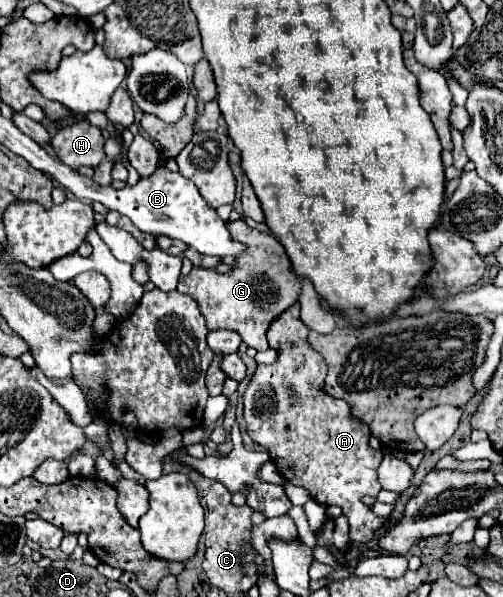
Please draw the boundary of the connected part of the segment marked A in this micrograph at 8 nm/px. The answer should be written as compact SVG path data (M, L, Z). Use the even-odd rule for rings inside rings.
M300 304L290 306L280 318L276 318L268 330L270 348L278 350L276 362L268 366L258 366L252 374L246 392L244 392L244 420L246 432L254 444L268 450L270 460L276 464L278 472L296 486L304 486L310 490L312 498L326 506L340 506L350 522L350 538L352 542L370 542L374 534L384 530L386 520L380 520L368 506L362 504L364 494L376 496L382 488L376 480L376 472L382 460L382 452L370 448L370 430L362 426L350 412L350 406L344 400L332 398L324 392L324 376L328 366L324 358L308 344L308 328L300 320Z

